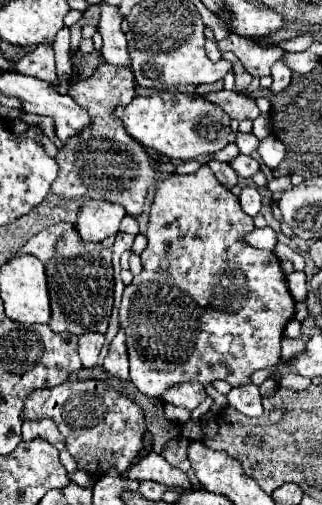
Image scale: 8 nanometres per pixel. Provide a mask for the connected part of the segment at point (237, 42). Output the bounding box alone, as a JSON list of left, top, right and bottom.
[219,34,283,76]

